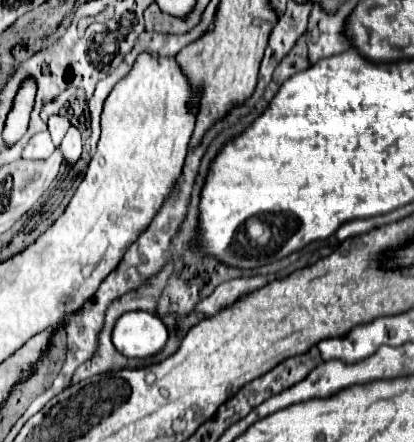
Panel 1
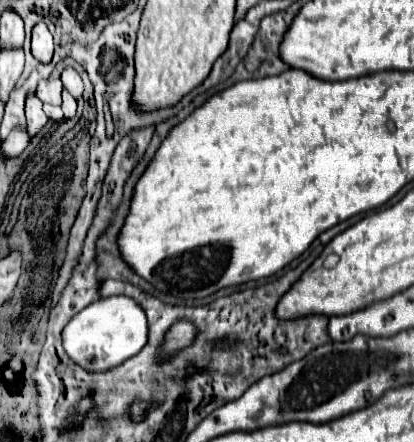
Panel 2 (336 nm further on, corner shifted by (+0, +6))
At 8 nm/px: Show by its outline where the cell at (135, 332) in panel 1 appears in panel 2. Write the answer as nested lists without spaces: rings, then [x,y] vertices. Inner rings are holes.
[[[127,296],[99,298],[75,314],[63,328],[63,350],[81,368],[89,372],[107,372],[135,356],[147,344],[147,316],[143,308]]]

